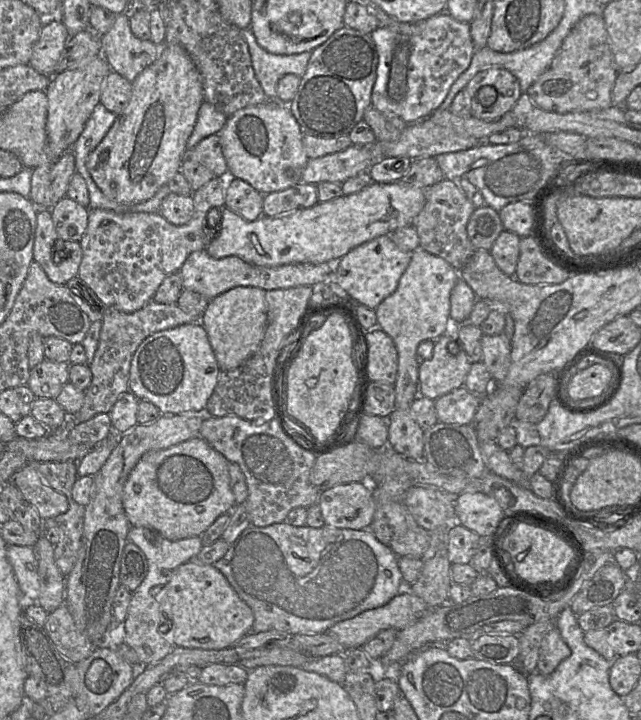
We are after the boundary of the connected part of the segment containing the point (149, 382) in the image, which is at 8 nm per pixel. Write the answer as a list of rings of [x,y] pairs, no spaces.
[[[184,324],[154,333],[139,345],[130,364],[129,391],[154,404],[163,415],[204,411],[220,372],[202,324]]]

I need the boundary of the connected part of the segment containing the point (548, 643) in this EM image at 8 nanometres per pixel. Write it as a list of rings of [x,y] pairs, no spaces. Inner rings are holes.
[[[553,627],[543,638],[539,650],[537,672],[548,676],[571,654],[557,627]]]

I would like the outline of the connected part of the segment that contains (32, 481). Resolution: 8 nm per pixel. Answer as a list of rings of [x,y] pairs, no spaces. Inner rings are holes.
[[[33,464],[17,471],[12,483],[21,491],[25,501],[35,507],[43,522],[68,509],[66,497],[50,487]]]

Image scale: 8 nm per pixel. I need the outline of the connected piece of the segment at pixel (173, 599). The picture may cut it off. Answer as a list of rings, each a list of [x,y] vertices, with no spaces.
[[[193,560],[180,565],[167,582],[167,597],[174,623],[174,646],[222,650],[234,646],[252,631],[252,609],[238,596],[214,565],[200,564]]]

